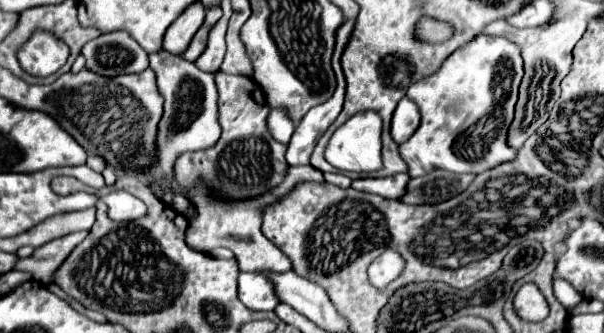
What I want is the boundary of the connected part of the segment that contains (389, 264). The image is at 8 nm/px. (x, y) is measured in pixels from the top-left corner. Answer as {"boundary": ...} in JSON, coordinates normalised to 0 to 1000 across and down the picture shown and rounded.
{"boundary":[[[637,751],[614,799],[611,799],[611,841],[624,859],[634,865],[647,841],[654,841],[667,811],[667,775],[654,751]]]}

